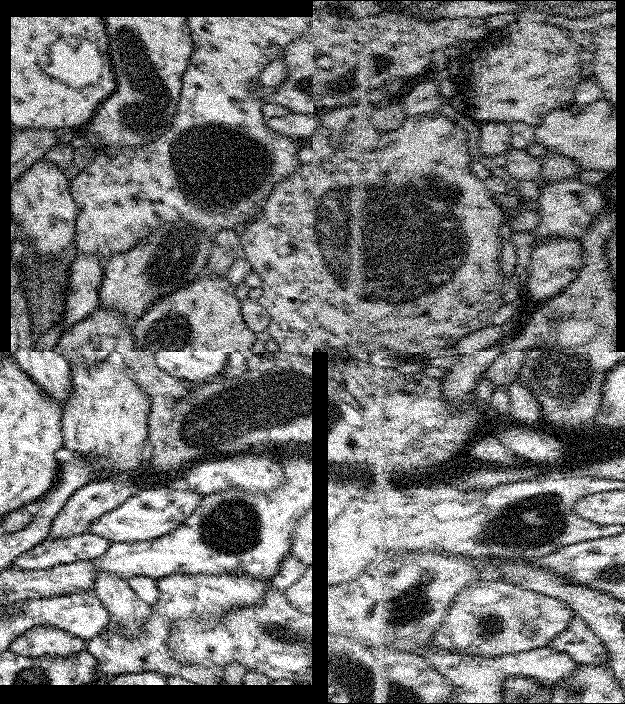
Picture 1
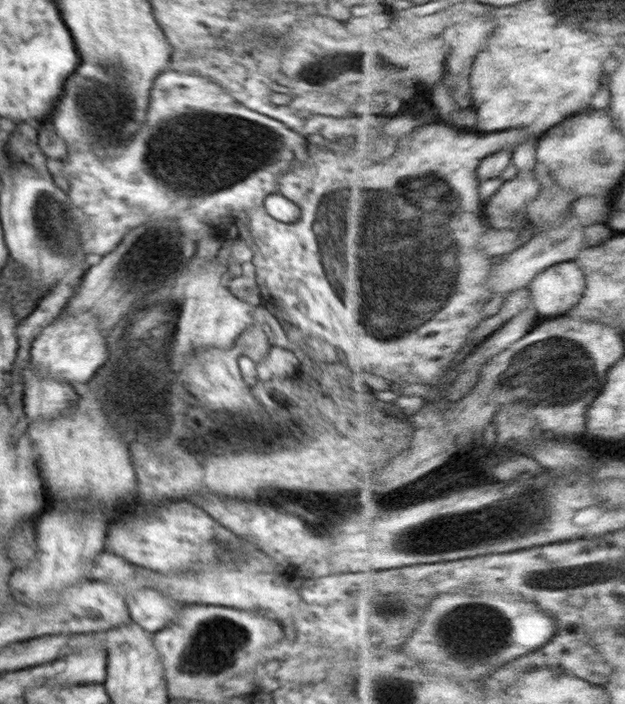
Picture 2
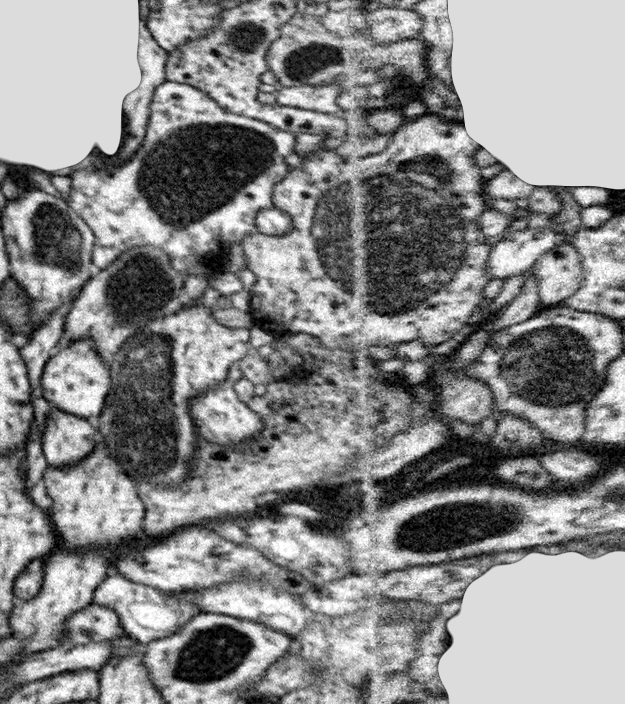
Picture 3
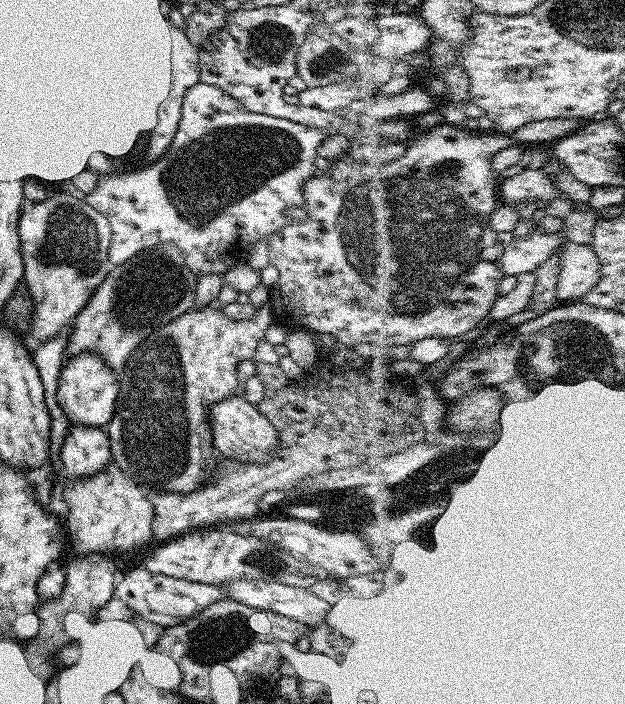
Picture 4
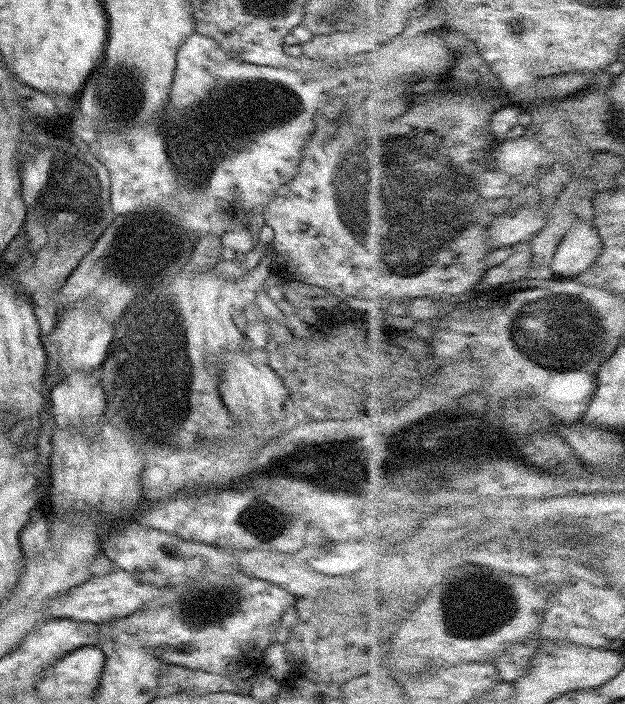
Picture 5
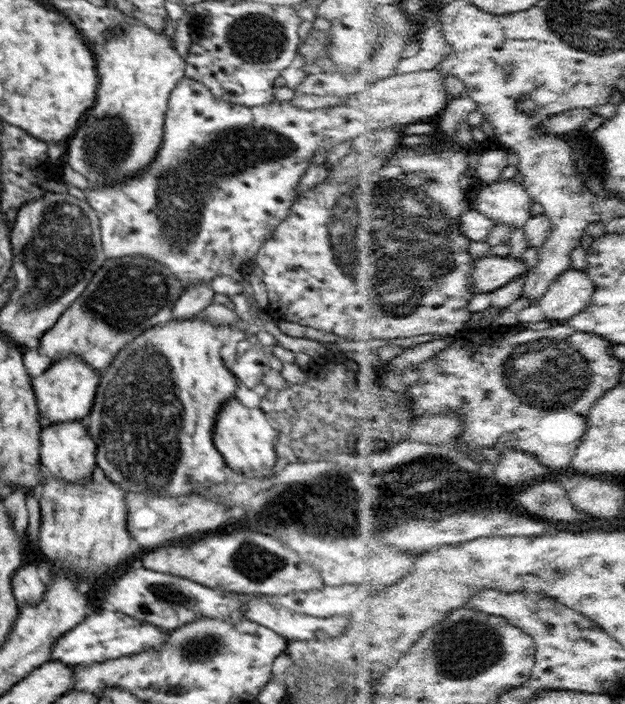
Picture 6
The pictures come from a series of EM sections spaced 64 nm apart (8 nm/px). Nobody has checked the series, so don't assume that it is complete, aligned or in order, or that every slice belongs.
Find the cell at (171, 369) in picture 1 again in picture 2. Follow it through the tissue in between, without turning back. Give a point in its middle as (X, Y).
(215, 378)

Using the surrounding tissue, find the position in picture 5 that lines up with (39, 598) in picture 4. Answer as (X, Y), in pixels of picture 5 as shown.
(19, 545)

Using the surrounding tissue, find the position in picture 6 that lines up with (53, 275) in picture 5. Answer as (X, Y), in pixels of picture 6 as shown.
(43, 317)

